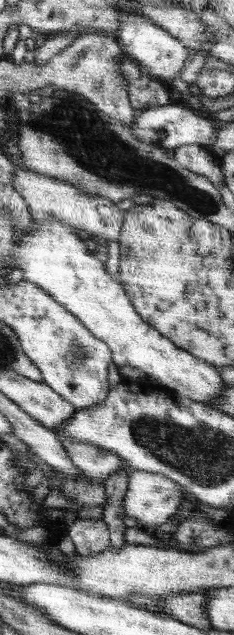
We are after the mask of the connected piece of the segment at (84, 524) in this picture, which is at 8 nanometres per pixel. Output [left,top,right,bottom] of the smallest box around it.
[67,519,110,556]

